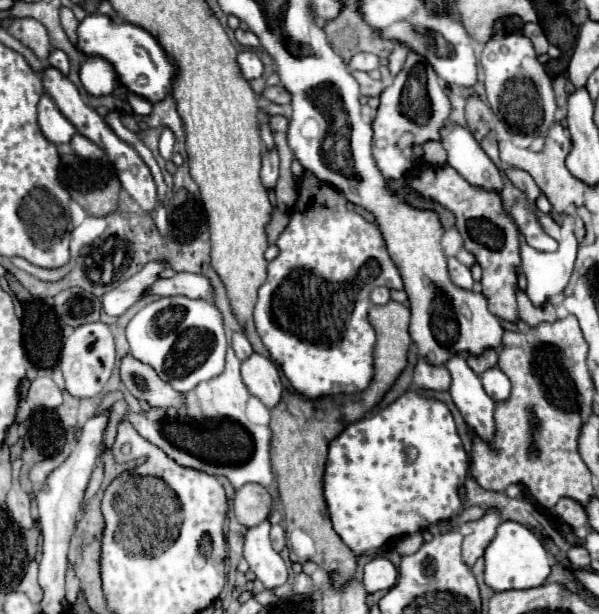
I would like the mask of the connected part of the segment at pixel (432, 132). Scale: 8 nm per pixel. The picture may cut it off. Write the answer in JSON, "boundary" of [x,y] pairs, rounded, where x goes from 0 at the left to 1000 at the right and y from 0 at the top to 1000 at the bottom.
{"boundary":[[[684,83],[674,112],[658,125],[658,135],[634,155],[634,174],[621,200],[621,256],[634,282],[648,292],[671,292],[688,279],[688,236],[731,230],[735,207],[751,187],[751,164],[731,135],[721,106],[698,86]]]}

